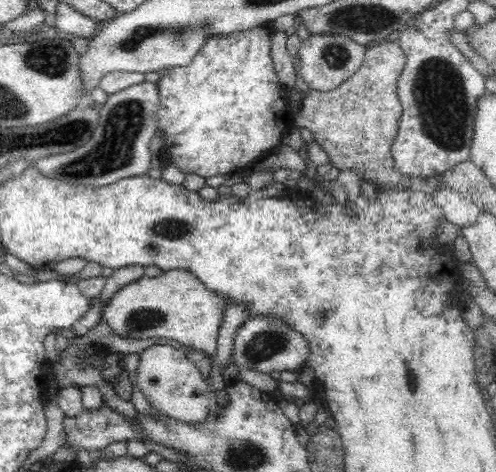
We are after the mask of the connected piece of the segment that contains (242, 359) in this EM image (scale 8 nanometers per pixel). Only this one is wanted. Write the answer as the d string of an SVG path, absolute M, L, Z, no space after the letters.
M266 317L248 319L236 331L232 346L232 360L244 368L256 372L298 371L308 358L308 341L294 333L282 319L268 321Z

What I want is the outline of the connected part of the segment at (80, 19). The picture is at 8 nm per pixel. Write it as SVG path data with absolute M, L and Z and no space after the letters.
M60 1L54 14L56 15L55 29L61 35L66 37L79 36L91 40L94 38L96 24L82 12L78 12L70 5Z

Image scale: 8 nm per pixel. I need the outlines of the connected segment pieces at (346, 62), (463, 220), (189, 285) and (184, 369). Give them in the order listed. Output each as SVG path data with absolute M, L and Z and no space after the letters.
M310 36L308 40L301 42L299 48L300 74L307 86L314 91L330 92L338 88L350 75L358 72L367 48L344 36Z
M438 186L438 190L432 192L432 198L443 210L445 220L458 228L466 228L476 223L480 210L466 194L446 186Z
M170 270L155 278L144 276L120 288L102 308L101 319L108 324L113 334L122 338L170 338L184 346L202 349L213 358L222 310L227 303L222 296L208 291L191 272Z
M168 344L152 345L139 354L134 372L136 386L146 401L162 411L164 416L190 425L203 423L215 409L213 394L201 375L201 370L178 350Z

